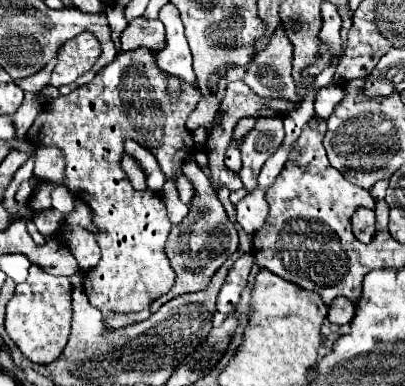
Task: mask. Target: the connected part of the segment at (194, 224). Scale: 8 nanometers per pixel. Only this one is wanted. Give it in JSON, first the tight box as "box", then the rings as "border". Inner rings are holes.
{"box":[159,147,239,303],"border":[[[197,147],[193,157],[195,159],[185,161],[183,175],[193,183],[195,197],[189,203],[189,213],[185,215],[185,219],[179,225],[171,227],[171,233],[169,233],[169,239],[167,239],[167,245],[165,245],[167,257],[169,257],[175,273],[177,273],[177,279],[175,279],[173,289],[159,299],[161,303],[165,303],[165,301],[169,301],[169,299],[173,299],[177,295],[189,293],[189,291],[205,289],[209,285],[213,273],[237,251],[237,245],[239,245],[237,231],[235,231],[233,223],[229,221],[221,201],[217,199],[217,193],[215,193],[209,177],[203,171],[207,167],[205,149]]]}

